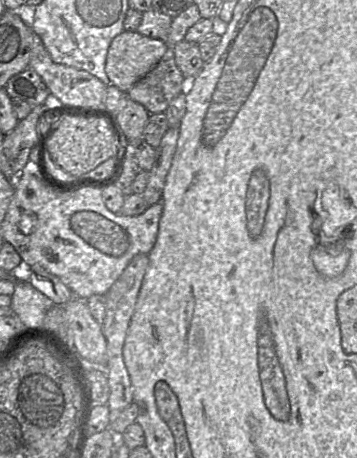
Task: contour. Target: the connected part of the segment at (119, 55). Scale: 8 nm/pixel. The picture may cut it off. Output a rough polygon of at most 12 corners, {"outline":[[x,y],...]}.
{"outline":[[124,30],[110,43],[105,72],[127,92],[168,48]]}

